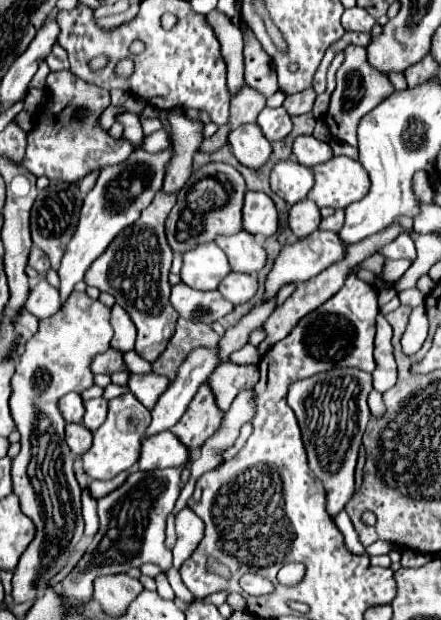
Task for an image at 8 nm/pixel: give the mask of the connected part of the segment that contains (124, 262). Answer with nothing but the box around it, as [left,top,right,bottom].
[85,192,179,364]

